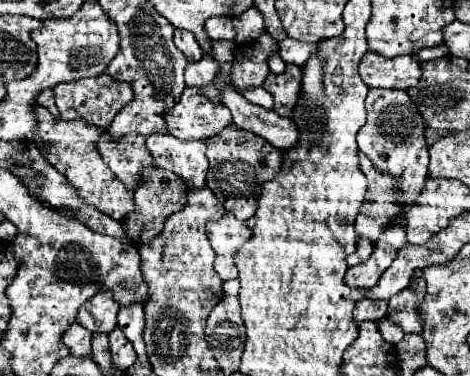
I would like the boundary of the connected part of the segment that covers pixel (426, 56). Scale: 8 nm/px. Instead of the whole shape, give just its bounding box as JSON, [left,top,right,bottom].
[414,44,448,62]

